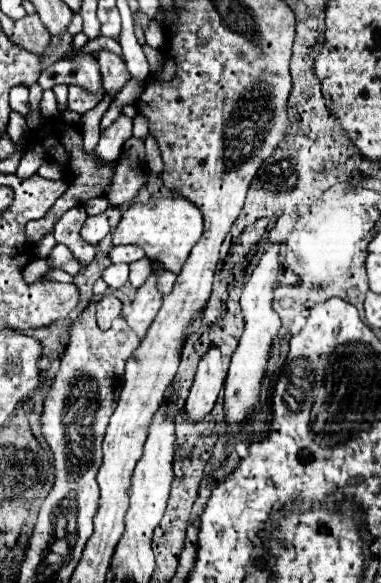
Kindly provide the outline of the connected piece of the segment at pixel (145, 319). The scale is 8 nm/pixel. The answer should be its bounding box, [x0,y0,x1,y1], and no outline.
[127,260,165,338]

